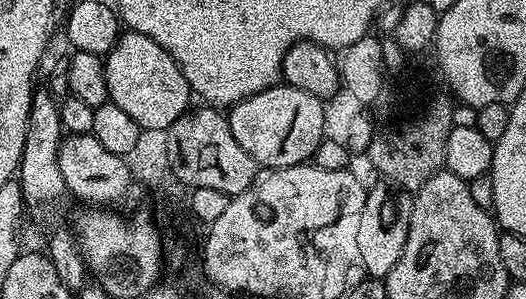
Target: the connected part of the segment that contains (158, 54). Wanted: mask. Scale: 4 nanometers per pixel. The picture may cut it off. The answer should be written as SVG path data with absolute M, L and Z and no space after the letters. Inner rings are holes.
M135 31L121 32L116 46L107 53L104 66L106 67L109 102L122 107L122 111L126 111L126 115L130 115L130 119L134 119L134 123L138 123L141 130L160 129L160 131L166 131L183 113L189 112L188 100L193 100L194 97L192 86L186 83L186 75L178 67L176 60L158 43L154 43L152 37Z

